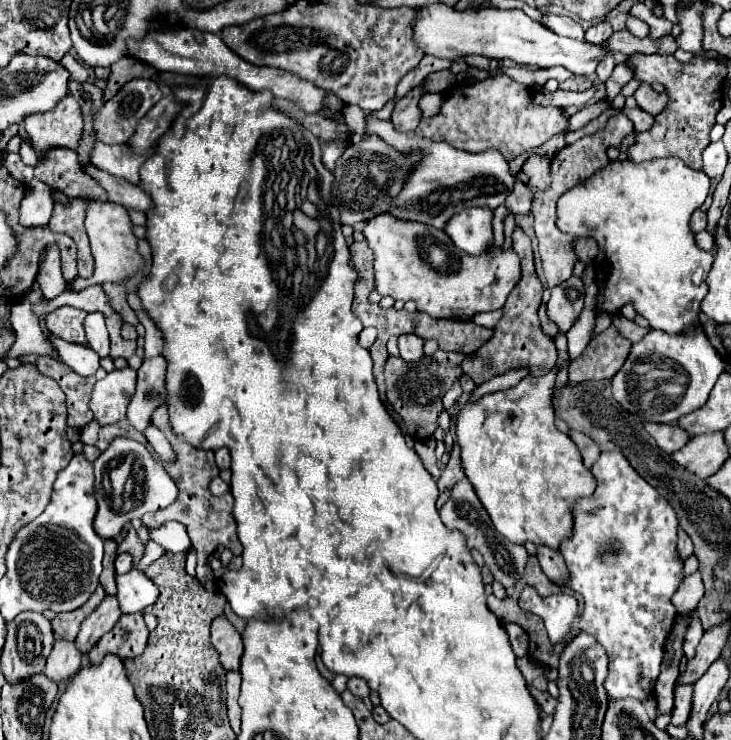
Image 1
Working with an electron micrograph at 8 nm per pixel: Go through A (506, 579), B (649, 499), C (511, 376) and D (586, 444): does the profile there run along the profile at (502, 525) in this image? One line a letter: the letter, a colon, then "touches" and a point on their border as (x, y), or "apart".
A: touches (490, 516)
B: touches (576, 505)
C: touches (499, 390)
D: touches (578, 450)

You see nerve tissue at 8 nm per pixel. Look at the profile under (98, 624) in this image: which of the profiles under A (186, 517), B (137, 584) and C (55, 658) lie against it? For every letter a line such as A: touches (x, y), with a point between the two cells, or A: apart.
A: apart
B: touches (119, 604)
C: touches (78, 647)

